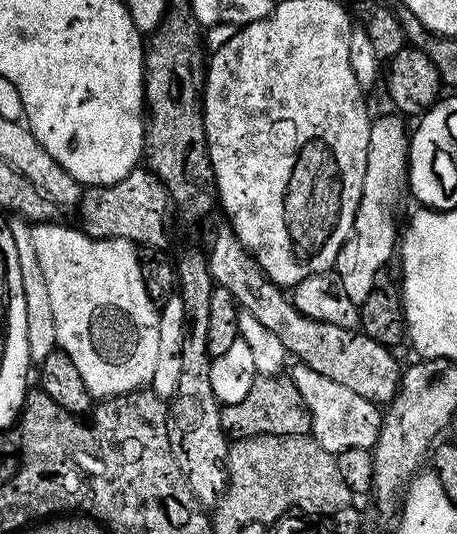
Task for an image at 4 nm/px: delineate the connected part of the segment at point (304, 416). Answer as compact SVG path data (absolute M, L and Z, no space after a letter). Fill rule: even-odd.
M267 374L259 376L251 384L251 392L239 400L239 404L225 406L221 412L221 427L230 439L254 438L260 434L310 433L309 410L289 376Z

